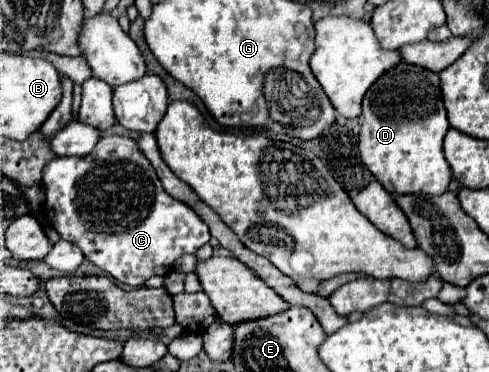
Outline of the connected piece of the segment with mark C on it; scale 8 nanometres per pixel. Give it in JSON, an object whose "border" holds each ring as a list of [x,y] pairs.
{"border":[[[101,137],[85,157],[57,157],[49,161],[43,169],[41,183],[45,187],[45,209],[51,213],[47,219],[59,237],[81,247],[91,263],[131,287],[141,287],[153,275],[167,275],[179,255],[195,253],[211,239],[209,227],[199,215],[163,191],[155,169],[151,169],[147,157],[139,153],[139,147],[129,137]]]}

